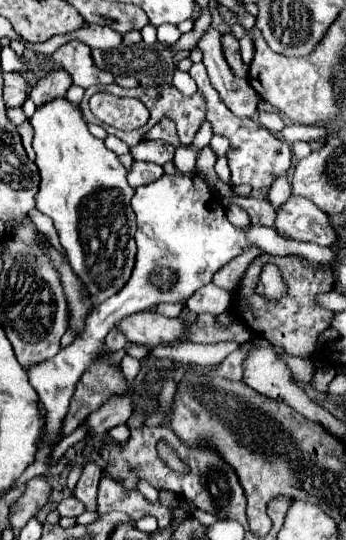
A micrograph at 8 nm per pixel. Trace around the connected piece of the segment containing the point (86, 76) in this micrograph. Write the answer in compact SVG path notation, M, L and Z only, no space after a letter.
M68 41L66 45L58 47L52 53L50 59L52 67L62 67L64 71L68 71L74 79L74 85L80 87L90 87L90 85L108 85L114 81L112 73L102 71L94 65L92 55L90 55L90 47L82 41Z

